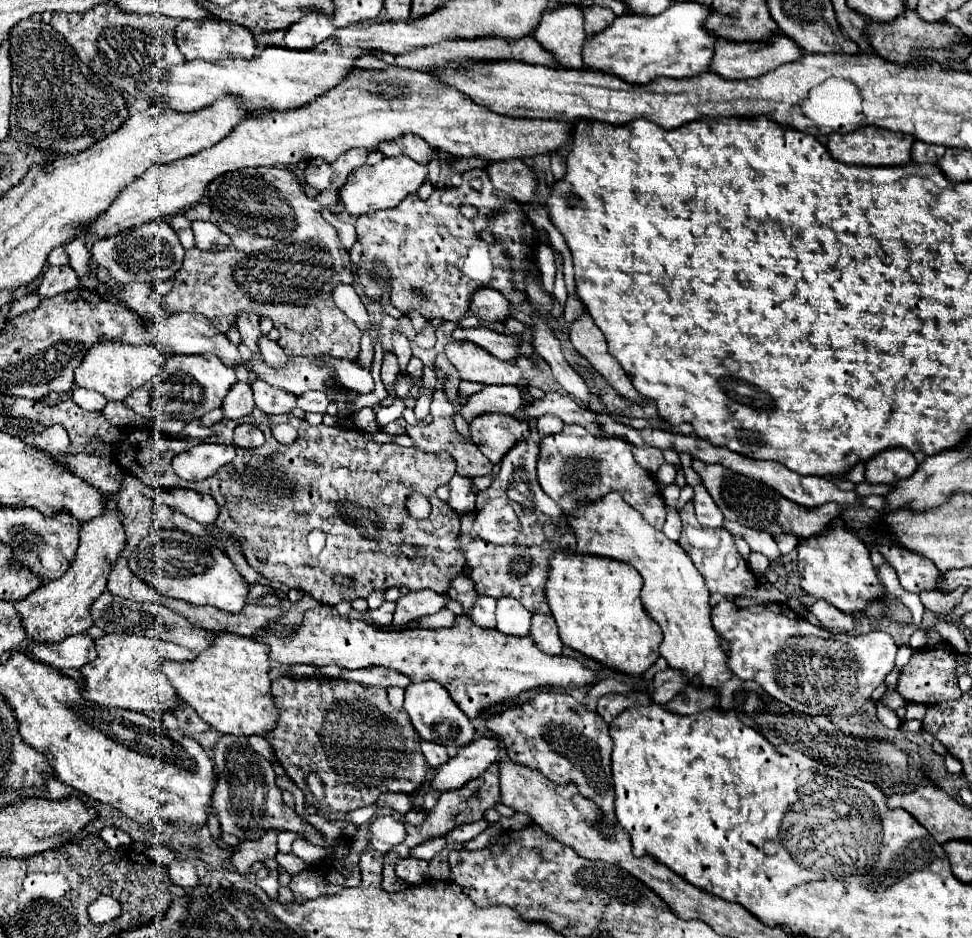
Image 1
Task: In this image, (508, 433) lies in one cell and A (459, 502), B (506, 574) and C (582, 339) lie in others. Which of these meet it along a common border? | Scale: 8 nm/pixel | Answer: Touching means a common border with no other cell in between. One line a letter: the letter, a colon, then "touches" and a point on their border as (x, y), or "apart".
A: apart
B: touches (517, 441)
C: apart

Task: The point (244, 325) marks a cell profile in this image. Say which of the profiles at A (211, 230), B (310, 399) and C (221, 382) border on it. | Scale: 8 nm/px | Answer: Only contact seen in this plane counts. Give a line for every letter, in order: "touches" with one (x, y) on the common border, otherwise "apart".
A: apart
B: apart
C: apart

